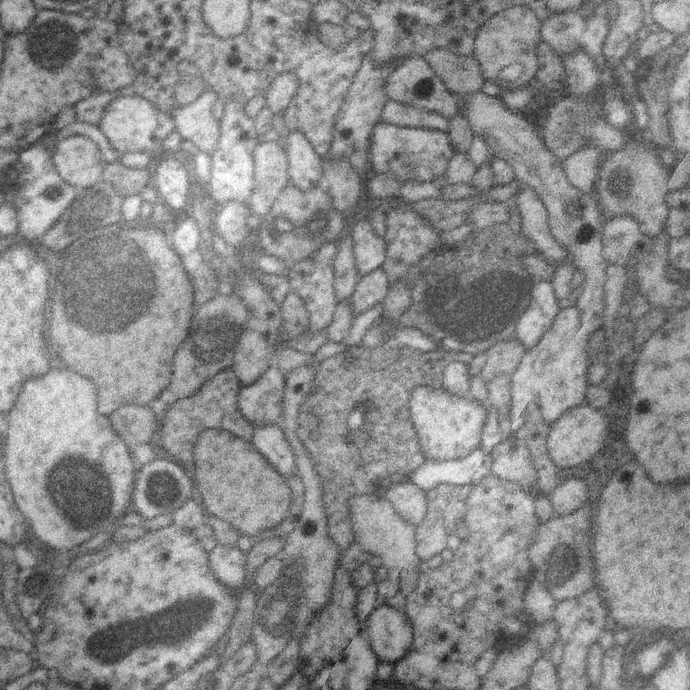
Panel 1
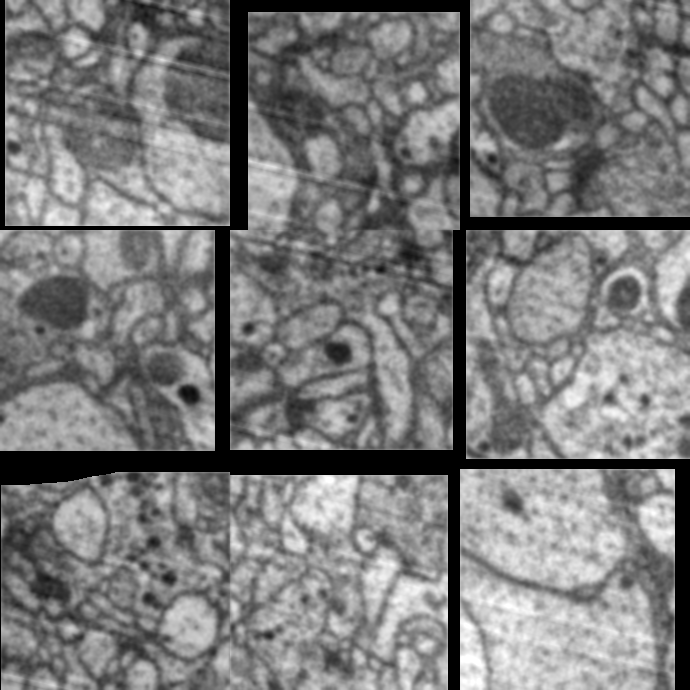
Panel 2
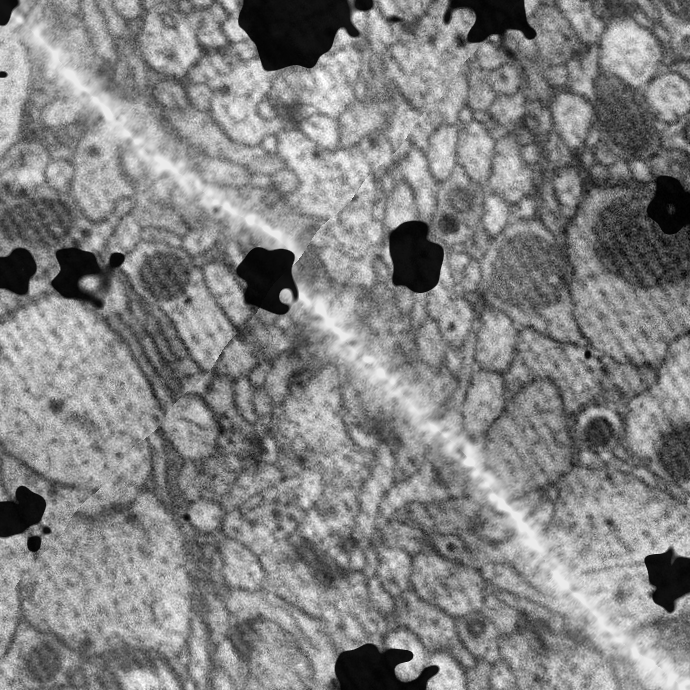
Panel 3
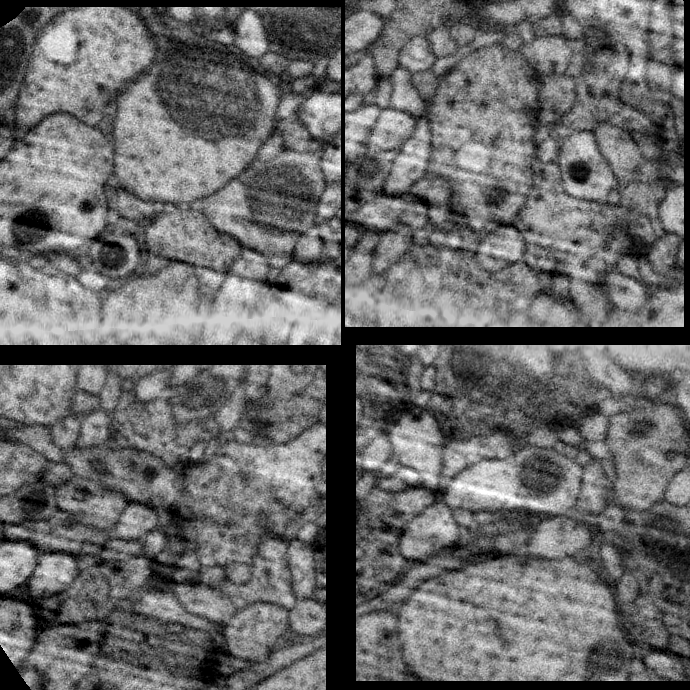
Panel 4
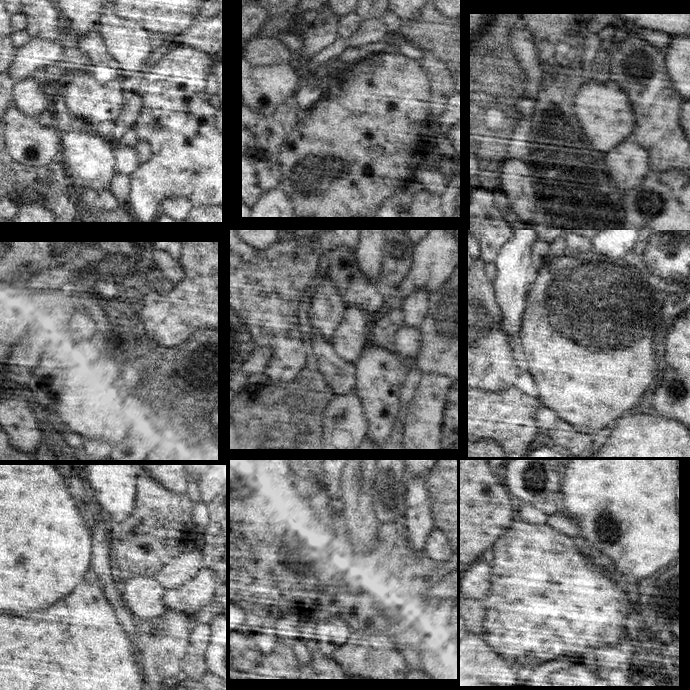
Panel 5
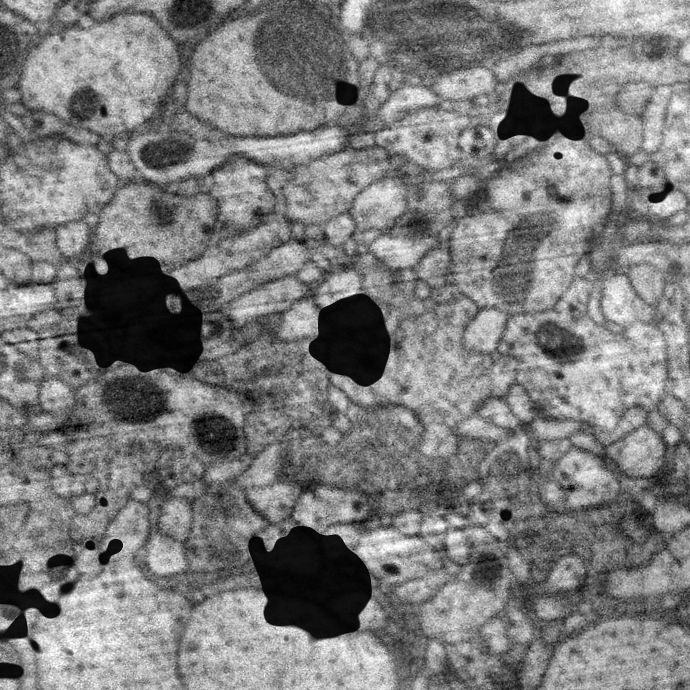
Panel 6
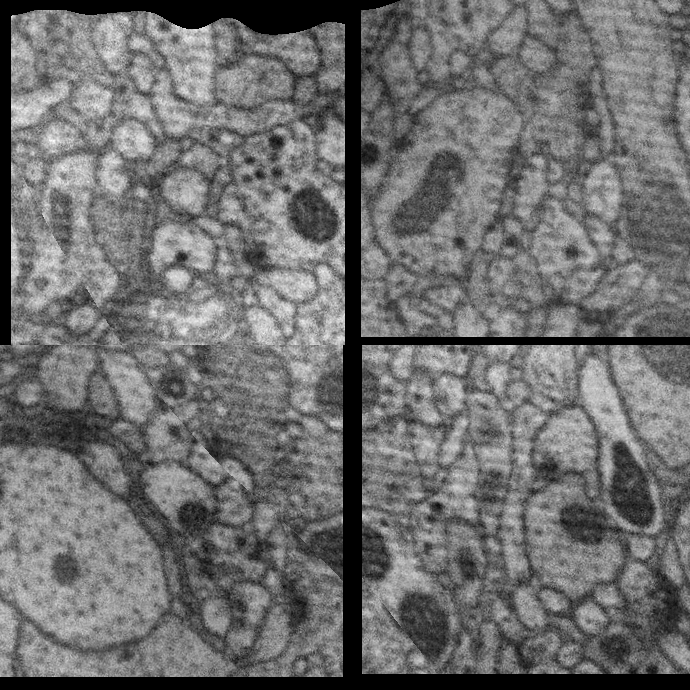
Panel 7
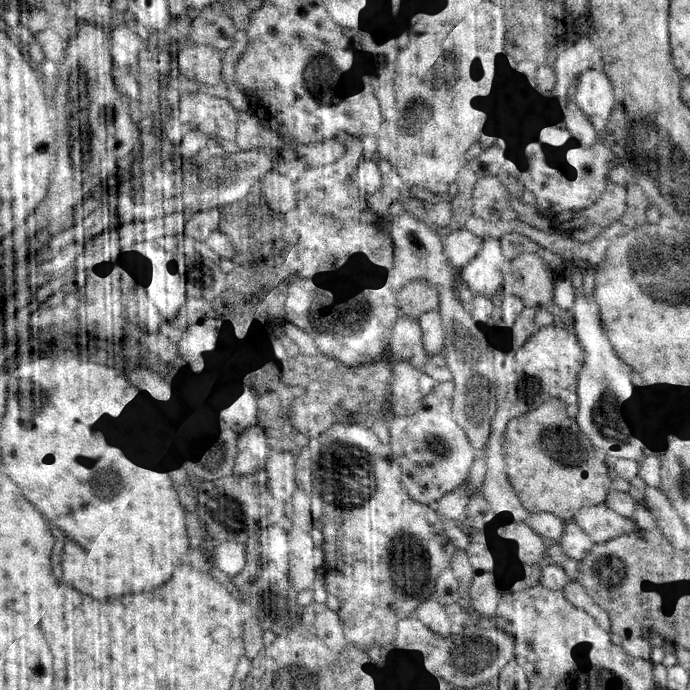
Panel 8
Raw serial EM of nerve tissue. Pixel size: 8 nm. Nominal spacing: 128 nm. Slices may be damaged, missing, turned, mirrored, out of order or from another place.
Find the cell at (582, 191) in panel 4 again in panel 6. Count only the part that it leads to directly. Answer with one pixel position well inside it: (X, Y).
(620, 305)

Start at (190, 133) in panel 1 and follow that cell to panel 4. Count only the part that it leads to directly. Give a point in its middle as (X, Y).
(405, 99)

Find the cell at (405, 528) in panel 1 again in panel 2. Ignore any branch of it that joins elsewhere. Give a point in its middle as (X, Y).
(489, 422)

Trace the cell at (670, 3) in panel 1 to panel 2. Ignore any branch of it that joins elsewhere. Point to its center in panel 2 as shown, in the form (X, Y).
(335, 92)

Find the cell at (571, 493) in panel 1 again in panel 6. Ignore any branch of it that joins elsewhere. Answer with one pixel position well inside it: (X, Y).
(165, 557)

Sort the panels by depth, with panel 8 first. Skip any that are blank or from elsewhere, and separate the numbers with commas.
8, 7, 6, 5, 4, 3, 2, 1

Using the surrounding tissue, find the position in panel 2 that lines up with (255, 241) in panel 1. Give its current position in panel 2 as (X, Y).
(64, 48)

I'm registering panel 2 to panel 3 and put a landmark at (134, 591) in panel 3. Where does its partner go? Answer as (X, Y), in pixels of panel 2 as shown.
(602, 682)

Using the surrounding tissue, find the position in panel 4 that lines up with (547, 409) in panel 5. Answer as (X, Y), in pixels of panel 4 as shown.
(167, 206)

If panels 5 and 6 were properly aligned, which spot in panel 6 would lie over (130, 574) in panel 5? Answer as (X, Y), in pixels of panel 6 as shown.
(194, 561)

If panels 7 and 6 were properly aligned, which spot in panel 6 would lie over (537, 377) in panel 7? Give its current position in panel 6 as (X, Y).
(312, 204)

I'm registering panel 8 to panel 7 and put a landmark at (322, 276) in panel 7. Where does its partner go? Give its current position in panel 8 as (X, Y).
(336, 137)

